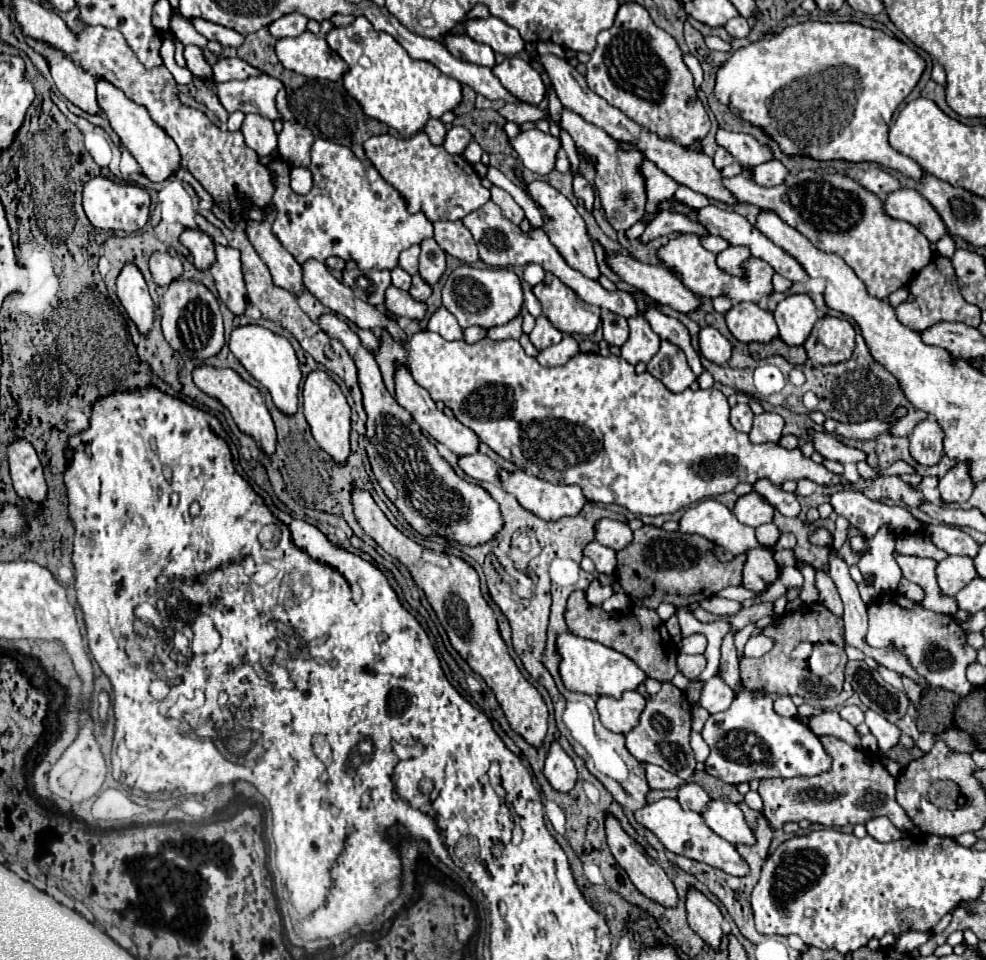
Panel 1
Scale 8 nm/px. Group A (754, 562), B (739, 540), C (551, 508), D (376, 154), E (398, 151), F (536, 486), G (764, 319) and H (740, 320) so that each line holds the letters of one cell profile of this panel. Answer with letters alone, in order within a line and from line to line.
A
B
C F
D E
G H

